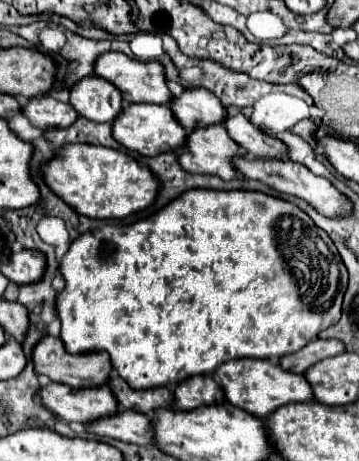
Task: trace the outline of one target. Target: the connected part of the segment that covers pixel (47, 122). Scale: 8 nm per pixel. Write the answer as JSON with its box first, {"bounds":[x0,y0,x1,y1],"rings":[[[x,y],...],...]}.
{"bounds":[23,96,79,130],"rings":[[[51,96],[31,98],[29,104],[23,106],[23,114],[35,128],[41,128],[41,130],[67,128],[79,116],[71,104],[59,102]]]}

